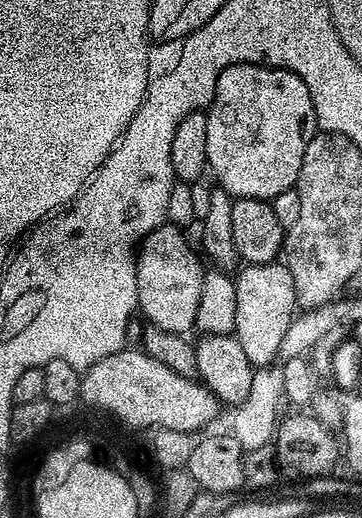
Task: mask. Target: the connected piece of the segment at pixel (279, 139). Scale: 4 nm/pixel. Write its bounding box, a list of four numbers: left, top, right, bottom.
[205,65,319,199]

